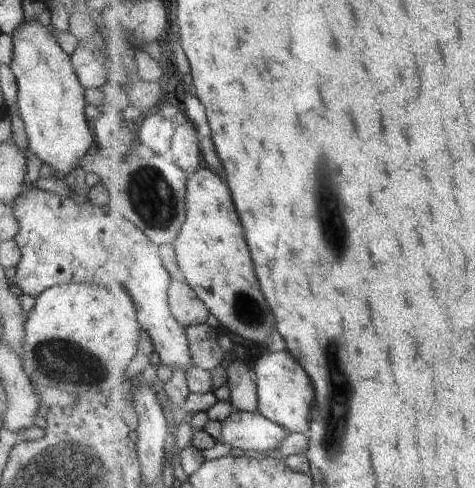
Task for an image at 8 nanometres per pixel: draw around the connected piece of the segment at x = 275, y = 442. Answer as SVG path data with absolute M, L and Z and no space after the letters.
M238 411L222 424L221 442L244 451L280 450L289 430L270 420L264 413Z

